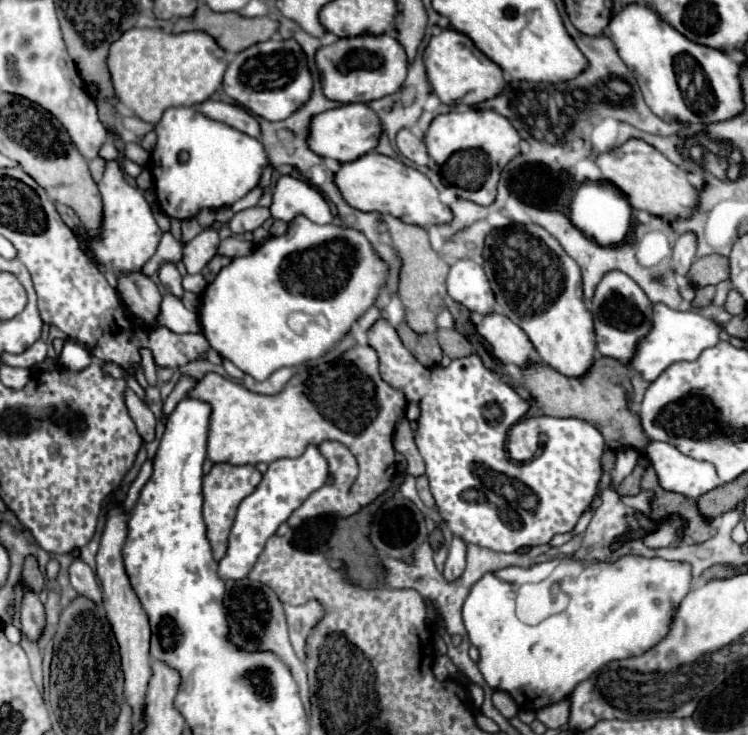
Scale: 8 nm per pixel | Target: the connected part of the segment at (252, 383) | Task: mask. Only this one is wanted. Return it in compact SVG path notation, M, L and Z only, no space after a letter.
M283 367L283 369L275 371L275 373L273 373L269 379L265 379L265 381L255 381L253 377L245 375L243 385L245 385L249 391L255 391L255 393L275 395L275 393L279 393L279 391L285 387L285 383L287 383L291 377L293 377L293 369Z

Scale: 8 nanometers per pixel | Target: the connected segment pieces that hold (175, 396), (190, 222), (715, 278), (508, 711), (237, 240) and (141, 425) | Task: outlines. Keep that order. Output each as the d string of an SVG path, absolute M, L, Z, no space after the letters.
M181 375L181 379L177 381L177 385L175 385L175 389L171 391L171 395L165 399L165 417L163 417L163 421L169 417L169 413L175 409L175 405L193 389L193 385L197 383L197 379L193 379L191 375Z
M187 219L187 221L183 221L183 243L187 243L187 241L191 241L195 235L199 235L201 233L201 225L197 223L197 219Z
M705 255L693 261L687 279L695 289L707 287L707 285L717 285L721 281L729 279L729 259L723 255Z
M497 691L495 695L493 695L493 703L495 703L495 707L507 717L507 719L511 719L511 717L515 717L517 715L517 705L515 705L515 701L507 695L507 693L503 693L503 691Z
M227 237L219 245L219 255L225 257L243 257L253 251L253 245L249 241L241 241L241 237Z
M131 389L125 391L125 403L127 403L129 415L133 417L133 421L137 425L137 431L143 437L143 441L145 443L153 441L155 439L155 425L157 425L155 415L149 411L149 407Z

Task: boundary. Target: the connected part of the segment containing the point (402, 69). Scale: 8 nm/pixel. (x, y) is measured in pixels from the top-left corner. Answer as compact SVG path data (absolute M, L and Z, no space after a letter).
M387 33L339 39L329 47L321 47L315 55L315 61L321 73L325 97L339 103L353 103L353 101L369 103L395 93L403 85L409 65L403 45Z

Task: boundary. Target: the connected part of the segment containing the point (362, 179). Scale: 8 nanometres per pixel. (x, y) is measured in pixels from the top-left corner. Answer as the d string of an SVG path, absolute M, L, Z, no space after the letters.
M369 151L351 163L343 163L341 169L335 173L335 183L343 199L359 211L377 211L383 215L391 213L405 223L423 229L445 225L453 219L451 209L439 201L439 193L435 185L427 179L427 175L403 165L393 157L379 155L377 151Z

